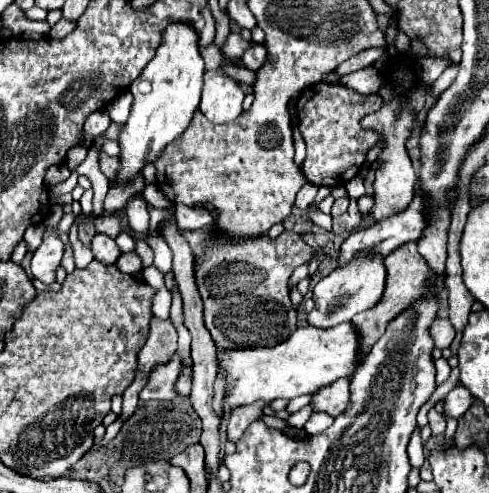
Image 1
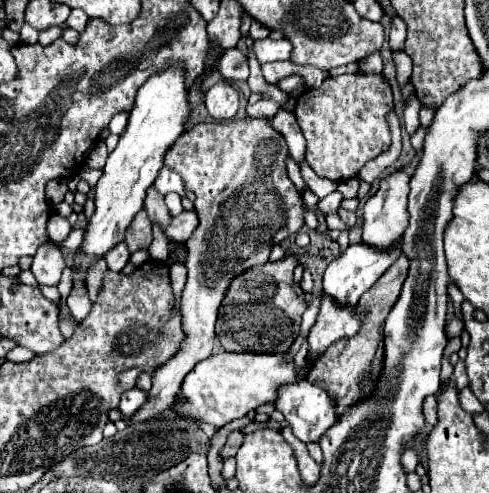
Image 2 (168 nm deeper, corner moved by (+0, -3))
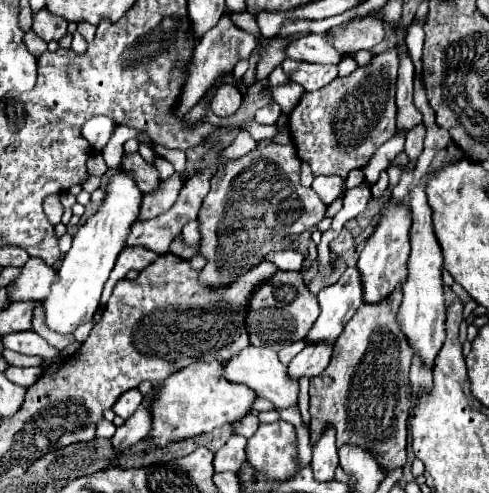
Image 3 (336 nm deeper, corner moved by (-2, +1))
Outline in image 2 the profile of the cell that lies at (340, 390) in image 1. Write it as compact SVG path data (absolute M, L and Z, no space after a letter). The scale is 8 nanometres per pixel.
M306 380L280 386L280 392L276 396L274 406L288 420L294 436L300 438L306 444L308 442L320 442L320 438L324 436L324 432L338 420L336 412L334 412L334 402L330 400L328 392L322 390L322 388L318 388L318 386L314 386L314 384L308 384Z

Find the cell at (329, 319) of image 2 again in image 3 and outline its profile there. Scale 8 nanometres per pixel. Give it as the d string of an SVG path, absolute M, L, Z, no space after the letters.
M310 344L300 354L294 356L294 360L288 366L288 372L292 378L300 376L318 376L330 362L334 344Z

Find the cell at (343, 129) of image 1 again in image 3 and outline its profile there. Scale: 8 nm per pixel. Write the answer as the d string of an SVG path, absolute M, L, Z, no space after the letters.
M388 50L384 54L378 54L372 58L372 62L364 68L356 68L352 74L344 78L336 78L326 88L304 92L298 106L288 116L290 136L296 144L300 160L306 160L314 172L314 176L320 174L338 174L342 178L348 176L350 170L366 166L370 156L388 142L396 132L396 108L394 108L394 84L396 84L396 70L398 70L398 56L396 50Z

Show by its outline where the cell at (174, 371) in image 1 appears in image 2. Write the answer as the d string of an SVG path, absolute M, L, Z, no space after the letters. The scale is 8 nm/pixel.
M132 388L132 390L124 392L124 396L118 404L118 410L122 412L122 418L128 420L144 404L144 400L146 400L146 392L140 390L140 388Z

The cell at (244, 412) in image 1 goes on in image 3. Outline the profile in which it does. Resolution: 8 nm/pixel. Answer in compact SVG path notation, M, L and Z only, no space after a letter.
M230 436L230 440L214 454L214 470L216 472L238 472L246 460L244 454L246 438L244 436Z

